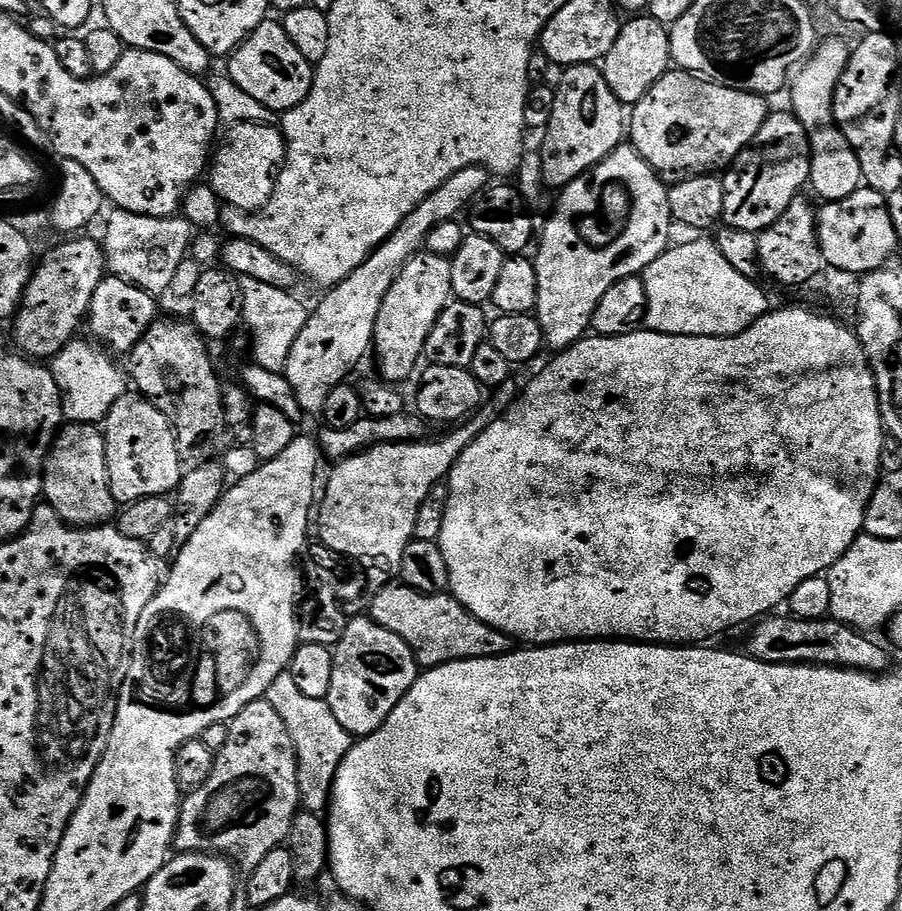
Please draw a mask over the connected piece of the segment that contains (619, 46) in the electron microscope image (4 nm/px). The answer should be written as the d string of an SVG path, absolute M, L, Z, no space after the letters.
M640 14L623 25L617 41L602 61L602 71L610 90L625 106L635 106L638 101L670 70L672 51L670 50L669 29L659 24L651 14Z

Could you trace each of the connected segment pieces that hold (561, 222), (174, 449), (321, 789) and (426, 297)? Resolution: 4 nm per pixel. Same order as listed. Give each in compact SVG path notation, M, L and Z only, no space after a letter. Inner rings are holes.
M625 142L614 149L601 164L596 164L590 171L583 172L577 180L567 184L559 193L560 201L557 202L556 209L553 210L552 217L548 220L548 225L545 228L543 225L542 231L539 233L538 247L535 249L537 252L536 256L534 255L536 273L538 274L538 302L534 315L544 330L544 343L549 349L563 350L585 339L586 333L592 327L594 312L606 292L616 283L622 282L623 279L631 276L639 277L646 270L646 266L650 266L650 262L654 262L654 258L658 258L663 252L668 251L673 243L672 228L674 229L672 211L668 201L668 189L669 185L660 179L660 175L650 167L646 158L642 158L642 154L638 154L638 150L632 147L631 143Z
M125 394L118 398L103 420L102 431L106 442L110 494L114 494L117 505L133 504L142 498L168 496L179 489L182 449L176 441L176 431L170 426L166 414L162 414L162 410L145 396Z
M290 670L274 678L266 698L270 706L278 710L282 722L286 722L286 730L290 730L290 738L294 742L301 809L305 812L323 813L332 798L338 768L352 749L354 738L344 729L342 722L334 718L334 710L330 710L327 700L310 698L298 690L298 682L294 682L294 674Z
M424 250L419 256L406 262L402 274L398 274L394 286L390 286L390 294L386 294L382 302L382 310L378 310L378 322L374 326L374 338L372 339L374 356L376 352L376 360L380 363L381 373L379 372L379 375L387 383L393 386L403 385L403 380L415 370L416 363L421 363L426 338L430 338L430 330L434 330L434 322L438 322L438 314L442 314L444 307L453 299L452 283L450 282L451 269L452 262L449 257Z

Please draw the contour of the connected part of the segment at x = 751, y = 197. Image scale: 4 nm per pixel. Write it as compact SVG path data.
M773 111L758 130L754 143L745 148L723 177L726 206L723 223L729 228L757 234L769 228L801 195L811 181L812 146L802 122L791 111Z

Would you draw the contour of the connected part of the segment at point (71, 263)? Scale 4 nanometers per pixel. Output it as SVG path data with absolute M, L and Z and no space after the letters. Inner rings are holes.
M68 238L65 244L52 248L44 256L44 261L35 265L30 282L20 301L20 308L11 325L15 347L23 355L44 362L59 354L85 323L88 308L94 298L94 290L104 280L106 267L104 250L99 243L84 238Z

